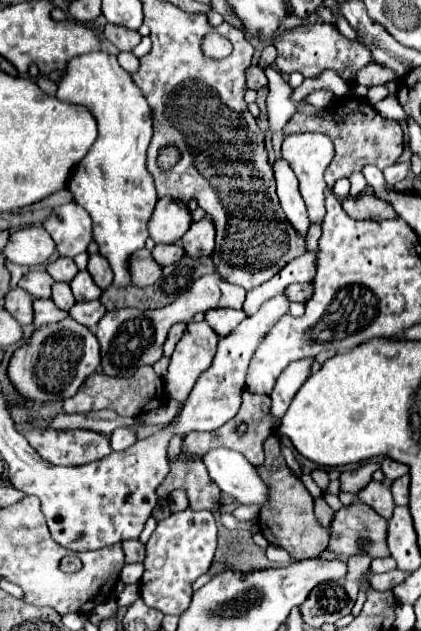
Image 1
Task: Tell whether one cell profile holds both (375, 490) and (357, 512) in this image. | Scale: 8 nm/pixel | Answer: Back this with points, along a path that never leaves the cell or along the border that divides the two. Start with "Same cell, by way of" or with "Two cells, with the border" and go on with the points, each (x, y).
Two cells, with the border (357, 501), (369, 505), (378, 515), (387, 520)

